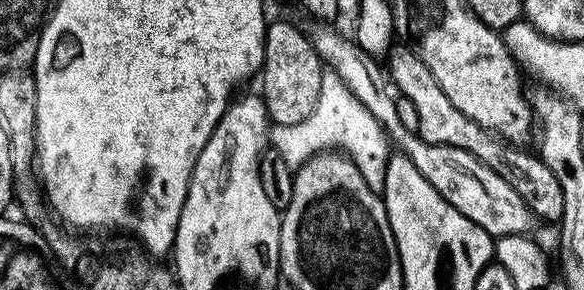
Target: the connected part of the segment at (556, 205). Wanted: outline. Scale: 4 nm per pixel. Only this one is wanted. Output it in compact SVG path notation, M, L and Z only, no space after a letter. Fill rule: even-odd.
M396 45L391 48L386 59L386 71L400 95L410 97L414 101L414 109L418 109L418 125L420 138L428 143L448 143L451 147L461 147L466 153L478 157L482 165L494 169L502 181L506 181L526 201L533 215L541 220L559 221L562 217L562 185L558 185L558 177L550 173L550 169L542 162L539 154L532 155L528 149L521 149L499 137L485 127L479 127L466 113L458 113L454 105L450 105L450 97L438 89L438 81L422 65L422 61L406 46Z

